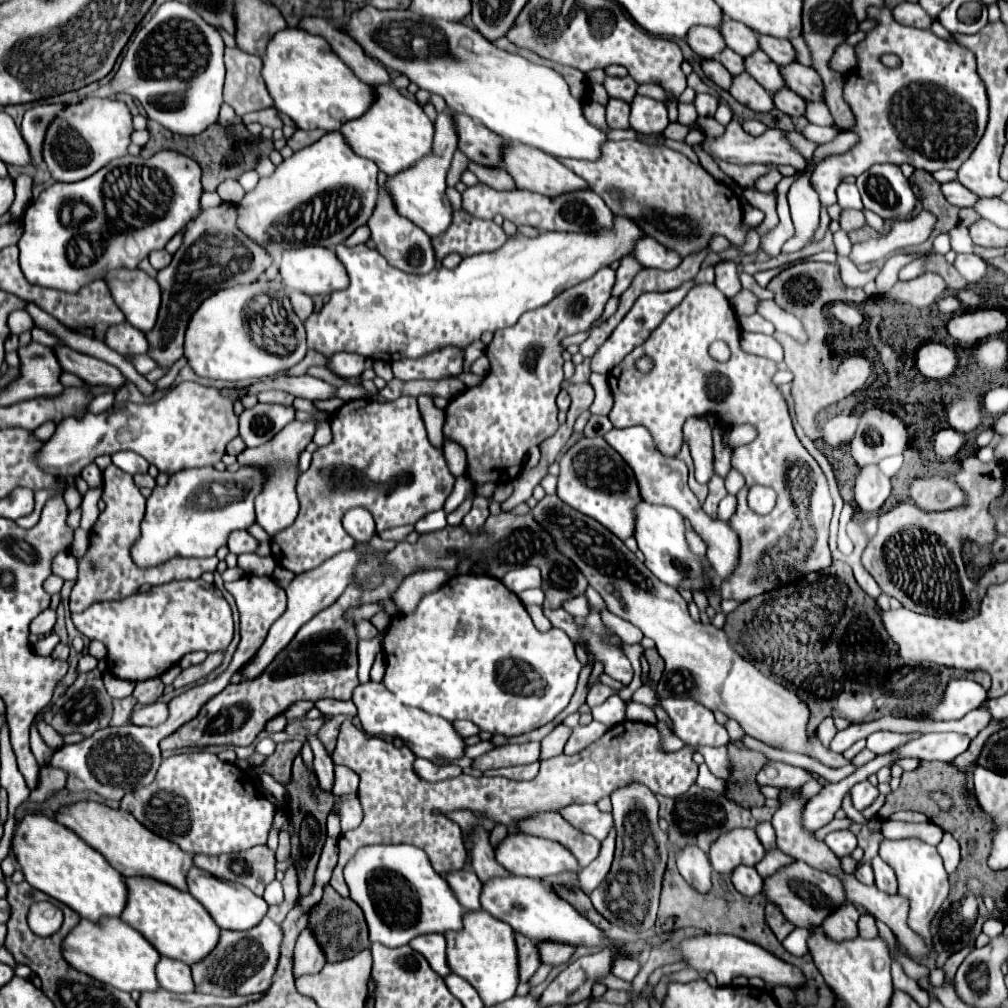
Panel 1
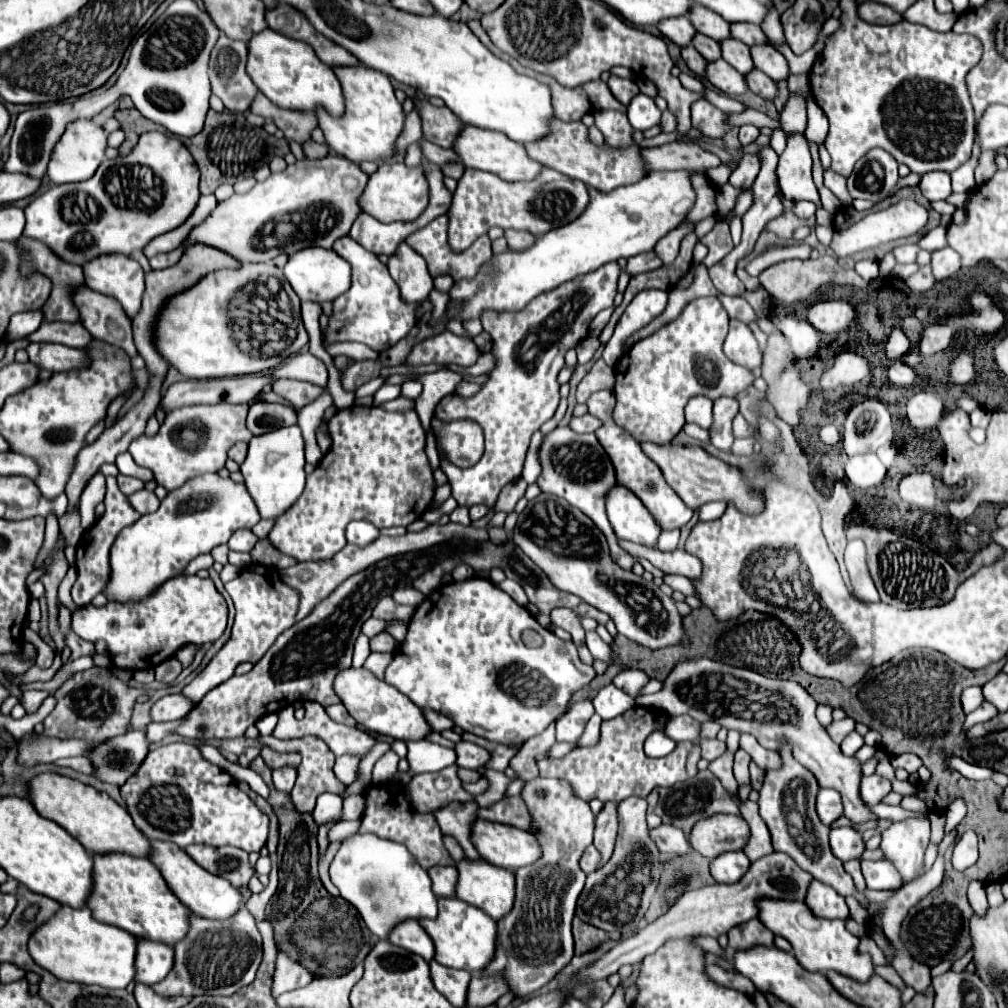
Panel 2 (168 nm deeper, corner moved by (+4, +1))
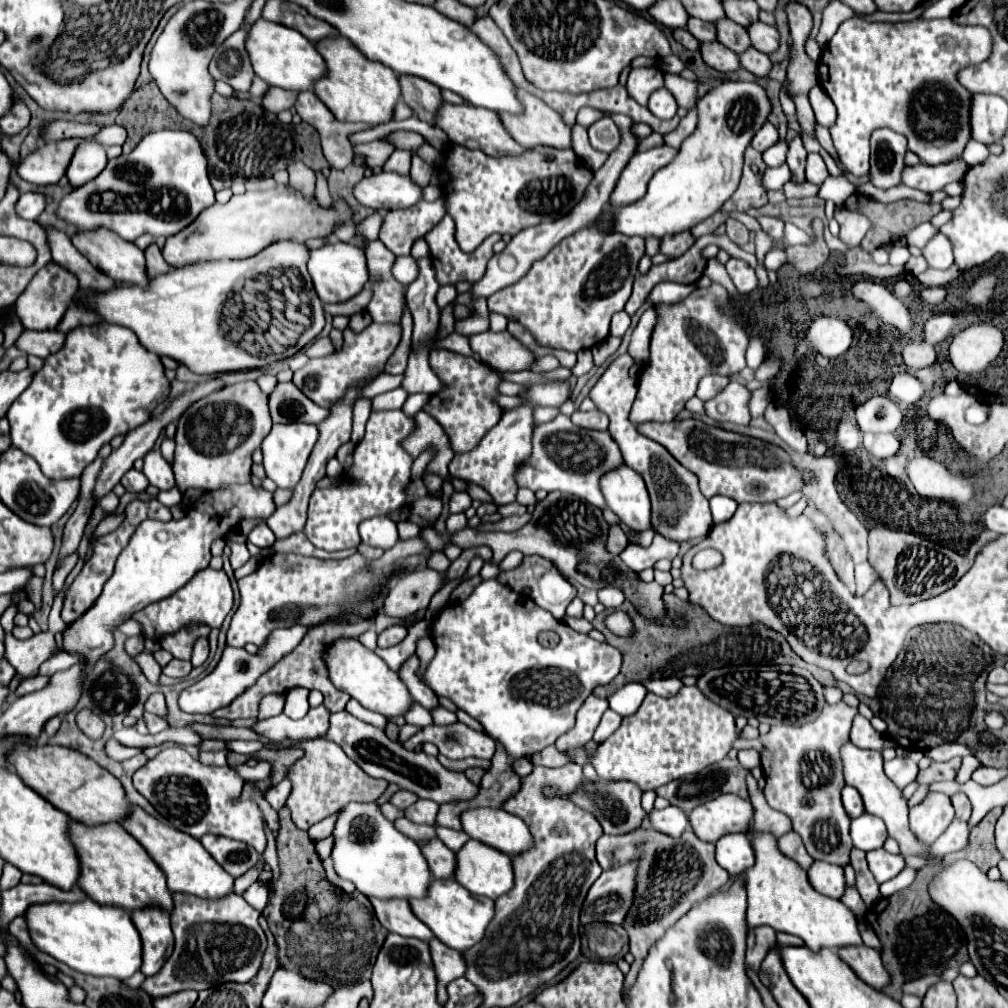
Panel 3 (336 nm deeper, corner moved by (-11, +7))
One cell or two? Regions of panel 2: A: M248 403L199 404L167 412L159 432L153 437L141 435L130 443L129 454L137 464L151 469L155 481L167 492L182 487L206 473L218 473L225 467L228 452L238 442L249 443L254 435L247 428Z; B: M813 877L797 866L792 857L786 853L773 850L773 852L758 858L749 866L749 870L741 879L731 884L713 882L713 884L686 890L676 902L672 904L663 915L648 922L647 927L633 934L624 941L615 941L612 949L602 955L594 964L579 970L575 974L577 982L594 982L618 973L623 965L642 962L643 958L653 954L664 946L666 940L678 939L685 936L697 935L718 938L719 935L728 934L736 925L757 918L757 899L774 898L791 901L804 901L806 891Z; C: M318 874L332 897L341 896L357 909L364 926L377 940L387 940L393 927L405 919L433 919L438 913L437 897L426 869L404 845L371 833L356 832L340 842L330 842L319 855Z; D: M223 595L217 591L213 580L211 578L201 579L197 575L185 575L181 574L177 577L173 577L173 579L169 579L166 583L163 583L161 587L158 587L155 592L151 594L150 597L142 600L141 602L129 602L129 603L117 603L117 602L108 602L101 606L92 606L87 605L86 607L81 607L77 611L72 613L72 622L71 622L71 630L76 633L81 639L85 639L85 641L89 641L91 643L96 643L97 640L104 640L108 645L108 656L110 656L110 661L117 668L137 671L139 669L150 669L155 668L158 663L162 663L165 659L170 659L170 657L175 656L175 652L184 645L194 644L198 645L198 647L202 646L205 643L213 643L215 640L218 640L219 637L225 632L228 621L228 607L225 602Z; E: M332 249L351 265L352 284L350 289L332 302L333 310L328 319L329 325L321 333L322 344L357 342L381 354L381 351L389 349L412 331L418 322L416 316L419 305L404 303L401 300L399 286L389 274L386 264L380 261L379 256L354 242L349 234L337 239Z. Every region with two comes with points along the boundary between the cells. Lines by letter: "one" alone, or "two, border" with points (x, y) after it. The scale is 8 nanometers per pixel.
A: one
B: one
C: two, border (340, 842), (327, 870), (330, 881), (340, 895)
D: one
E: one

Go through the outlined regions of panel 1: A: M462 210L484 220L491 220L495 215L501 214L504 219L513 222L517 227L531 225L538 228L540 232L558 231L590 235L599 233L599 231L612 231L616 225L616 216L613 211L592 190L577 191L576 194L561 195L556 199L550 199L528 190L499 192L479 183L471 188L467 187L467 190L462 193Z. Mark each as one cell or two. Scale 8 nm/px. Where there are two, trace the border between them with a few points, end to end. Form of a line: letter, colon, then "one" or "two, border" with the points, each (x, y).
A: one

